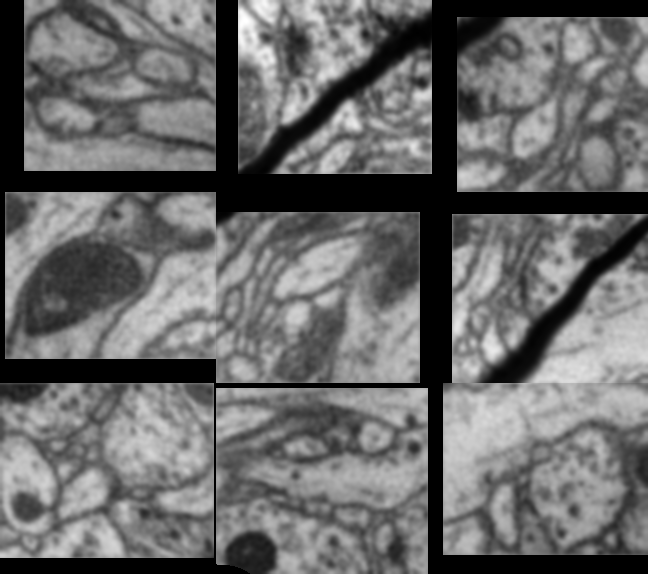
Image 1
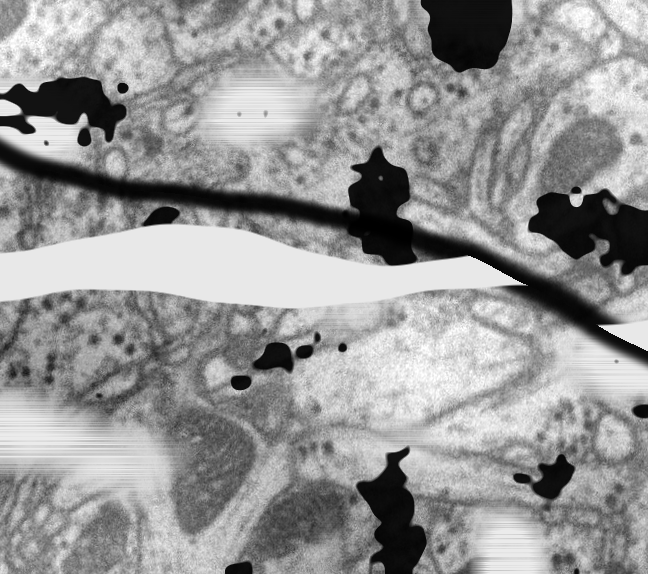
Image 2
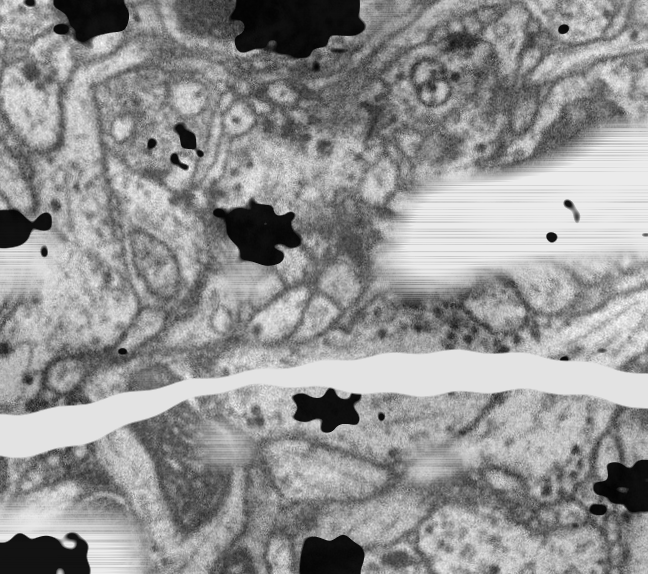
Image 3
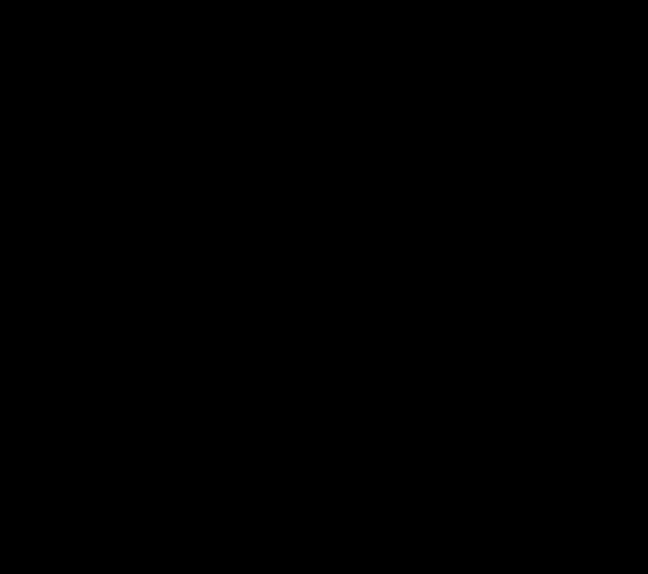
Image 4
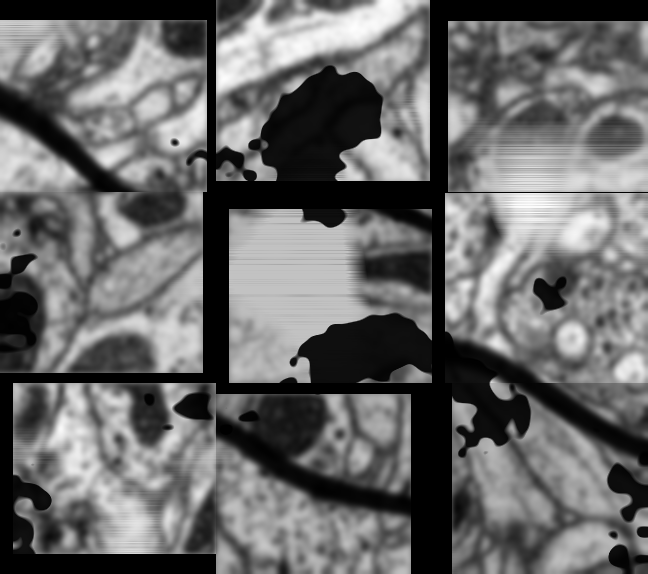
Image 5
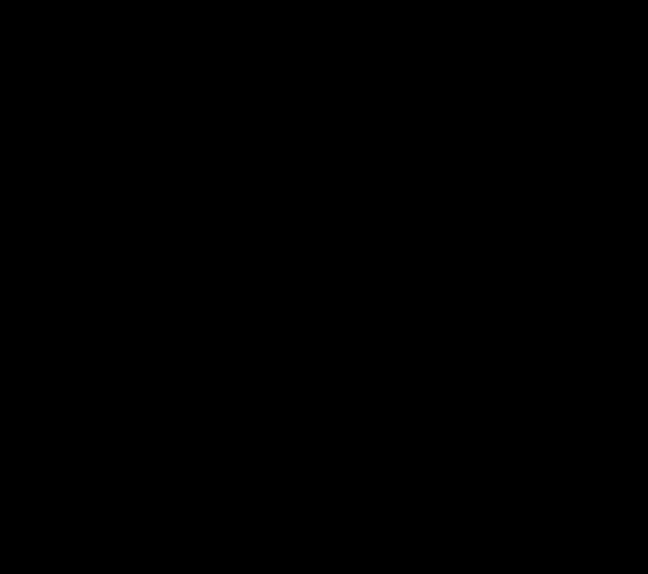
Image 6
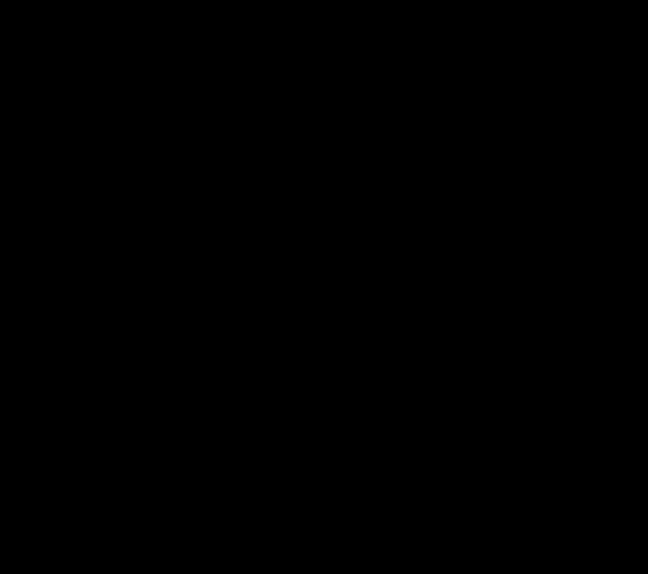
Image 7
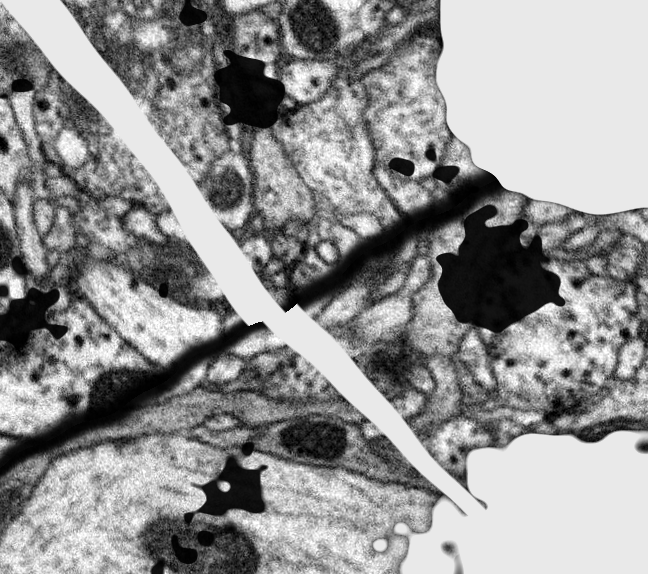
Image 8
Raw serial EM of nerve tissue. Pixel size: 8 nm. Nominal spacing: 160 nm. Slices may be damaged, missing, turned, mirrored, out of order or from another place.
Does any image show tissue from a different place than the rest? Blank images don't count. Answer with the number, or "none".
none

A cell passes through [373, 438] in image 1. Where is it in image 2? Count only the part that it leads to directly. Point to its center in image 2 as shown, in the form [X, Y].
[613, 440]

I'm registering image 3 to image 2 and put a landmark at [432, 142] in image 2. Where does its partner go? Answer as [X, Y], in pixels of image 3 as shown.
[438, 114]

